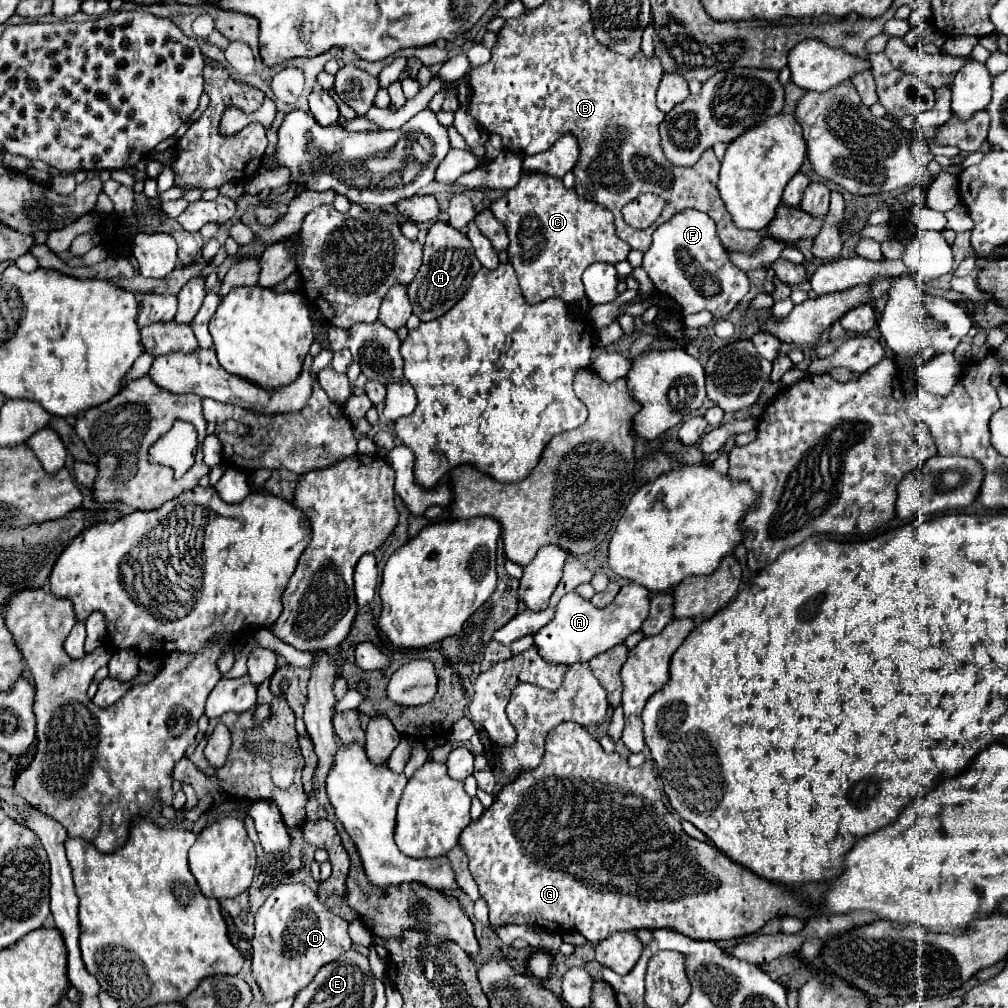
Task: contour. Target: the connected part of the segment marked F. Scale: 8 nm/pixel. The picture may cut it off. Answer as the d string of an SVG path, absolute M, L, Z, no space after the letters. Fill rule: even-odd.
M696 210L678 212L656 228L652 248L644 254L642 266L652 278L656 290L668 294L682 308L684 316L708 310L720 320L732 312L732 308L748 294L750 288L746 272L728 260L728 252L716 236L712 218ZM692 262L702 270L692 270Z

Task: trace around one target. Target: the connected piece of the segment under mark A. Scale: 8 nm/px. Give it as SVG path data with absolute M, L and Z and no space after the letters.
M640 584L622 586L620 594L604 608L596 608L592 602L584 600L576 592L564 596L556 606L556 616L550 624L540 628L534 636L534 646L540 656L552 664L576 664L580 660L590 660L618 644L632 632L638 632L642 622L648 618L650 592Z

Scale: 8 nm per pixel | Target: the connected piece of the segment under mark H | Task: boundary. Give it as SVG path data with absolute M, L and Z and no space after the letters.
M434 222L430 226L426 242L424 242L422 266L420 266L416 278L412 280L412 284L408 286L408 296L412 302L414 314L422 322L436 320L442 314L446 314L466 294L472 278L476 276L476 272L480 268L482 268L482 264L478 262L470 240L462 232L454 230L450 224Z

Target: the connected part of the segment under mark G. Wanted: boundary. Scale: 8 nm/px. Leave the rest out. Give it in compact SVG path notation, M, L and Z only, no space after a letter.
M564 722L548 734L546 754L544 754L540 768L536 768L532 772L524 772L512 784L504 786L502 792L496 796L494 804L482 814L482 818L476 822L470 822L462 830L460 844L464 846L464 850L470 858L470 872L480 886L480 896L486 900L486 904L490 908L490 924L494 924L494 926L504 926L504 924L512 924L512 922L514 924L540 924L540 926L546 926L546 928L556 930L556 932L576 930L584 938L588 938L590 942L602 942L606 936L610 936L612 932L618 932L618 930L670 928L670 930L678 930L694 940L720 942L720 940L732 940L732 938L754 934L768 920L778 918L778 916L794 916L802 922L808 922L812 916L816 916L820 912L810 902L802 900L798 894L786 890L784 886L772 884L772 882L756 876L748 868L732 862L726 854L722 854L714 846L690 838L682 830L682 826L674 818L674 814L666 810L666 806L662 802L662 792L660 792L658 782L656 782L654 764L650 760L646 760L640 768L630 768L628 762L618 752L612 752L612 754L602 752L598 740L594 740L580 724L572 724L572 722Z

